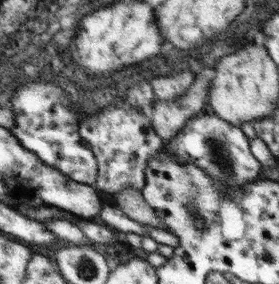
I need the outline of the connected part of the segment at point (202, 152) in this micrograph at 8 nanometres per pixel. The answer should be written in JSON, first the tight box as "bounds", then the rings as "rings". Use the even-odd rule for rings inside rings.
{"bounds":[166,115,260,198],"rings":[[[217,115],[196,116],[184,124],[184,128],[166,144],[166,154],[173,155],[182,166],[192,161],[216,182],[218,190],[228,198],[242,194],[246,186],[258,182],[260,164],[253,158],[246,136]]]}

